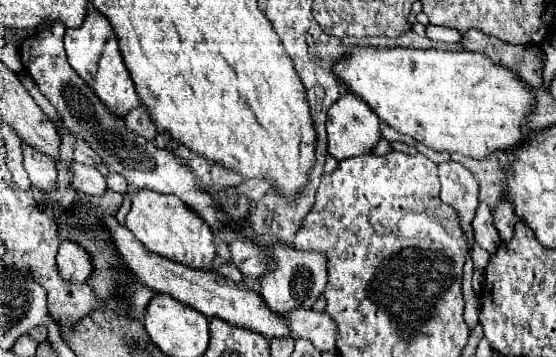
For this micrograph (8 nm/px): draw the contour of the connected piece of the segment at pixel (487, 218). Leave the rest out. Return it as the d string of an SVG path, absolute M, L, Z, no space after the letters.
M480 204L472 222L476 244L480 244L486 252L494 254L502 243L498 231L493 224L493 216L486 204Z

